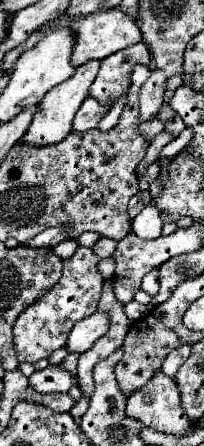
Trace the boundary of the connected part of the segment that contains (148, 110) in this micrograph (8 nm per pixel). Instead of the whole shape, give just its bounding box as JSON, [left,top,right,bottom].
[140,69,168,121]

